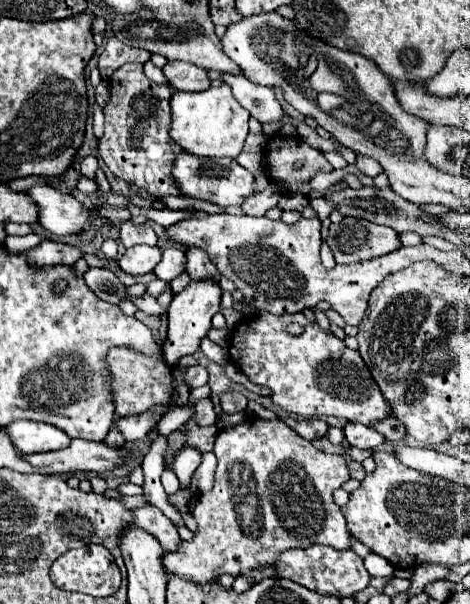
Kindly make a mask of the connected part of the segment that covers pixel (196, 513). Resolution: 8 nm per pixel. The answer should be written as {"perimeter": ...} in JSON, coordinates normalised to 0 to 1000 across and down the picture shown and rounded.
{"perimeter":[[[526,694],[521,700],[504,704],[504,707],[487,707],[487,710],[470,710],[462,717],[462,727],[457,727],[457,743],[453,743],[466,770],[462,770],[462,783],[457,783],[457,800],[445,813],[428,816],[415,829],[415,839],[406,839],[406,856],[419,863],[419,879],[411,882],[411,892],[402,896],[385,896],[377,902],[377,912],[347,912],[347,939],[355,945],[355,955],[385,955],[385,959],[398,959],[398,962],[423,962],[428,965],[445,965],[445,962],[457,962],[462,955],[487,949],[496,955],[509,955],[509,952],[521,952],[538,942],[551,942],[551,939],[585,939],[589,935],[589,922],[602,916],[602,912],[615,912],[615,909],[649,909],[657,902],[700,902],[709,909],[747,909],[747,886],[738,879],[738,866],[734,866],[734,856],[726,849],[726,843],[713,836],[709,829],[709,810],[726,806],[738,793],[743,793],[743,773],[738,773],[738,763],[743,763],[743,753],[730,750],[730,753],[696,753],[679,743],[670,743],[653,727],[645,727],[636,717],[628,717],[619,707],[611,707],[602,697],[560,697],[560,694]]]}

